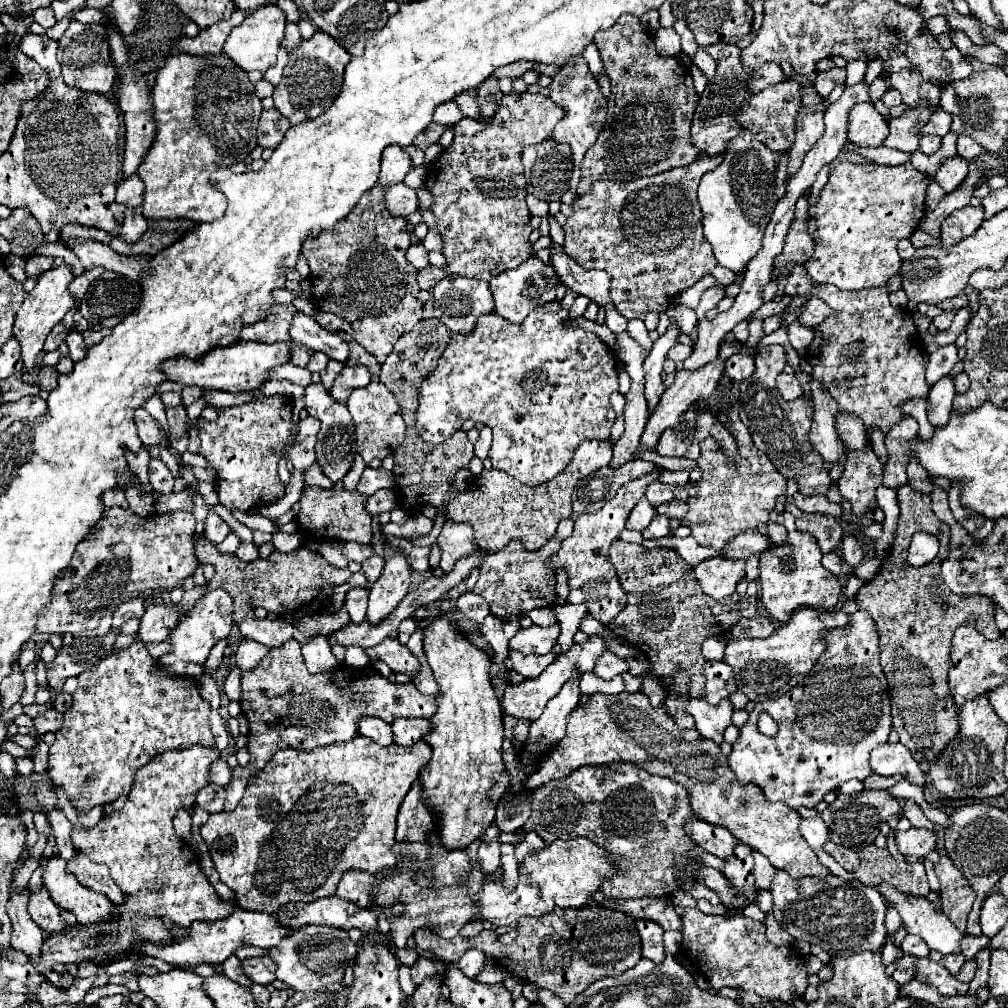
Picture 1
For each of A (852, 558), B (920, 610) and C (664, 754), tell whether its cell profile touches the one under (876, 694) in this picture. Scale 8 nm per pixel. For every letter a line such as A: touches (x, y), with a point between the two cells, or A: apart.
A: apart
B: touches (879, 644)
C: touches (757, 786)

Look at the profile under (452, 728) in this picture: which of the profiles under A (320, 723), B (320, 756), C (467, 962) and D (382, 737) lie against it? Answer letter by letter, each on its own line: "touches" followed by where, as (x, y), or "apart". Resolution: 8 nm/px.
A: touches (436, 708)
B: touches (429, 759)
C: apart
D: apart

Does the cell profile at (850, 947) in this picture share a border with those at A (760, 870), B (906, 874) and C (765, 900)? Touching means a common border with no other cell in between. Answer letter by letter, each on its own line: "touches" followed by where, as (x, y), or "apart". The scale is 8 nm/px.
A: touches (773, 879)
B: touches (864, 884)
C: touches (773, 899)

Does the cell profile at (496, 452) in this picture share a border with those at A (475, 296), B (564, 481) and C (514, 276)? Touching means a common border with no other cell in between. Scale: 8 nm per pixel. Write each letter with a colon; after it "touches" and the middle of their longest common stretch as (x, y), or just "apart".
A: touches (474, 325)
B: touches (556, 474)
C: touches (525, 317)

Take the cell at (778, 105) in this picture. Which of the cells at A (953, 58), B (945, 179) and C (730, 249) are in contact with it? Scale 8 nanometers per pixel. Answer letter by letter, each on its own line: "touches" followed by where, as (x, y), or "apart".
A: apart
B: apart
C: touches (760, 140)

